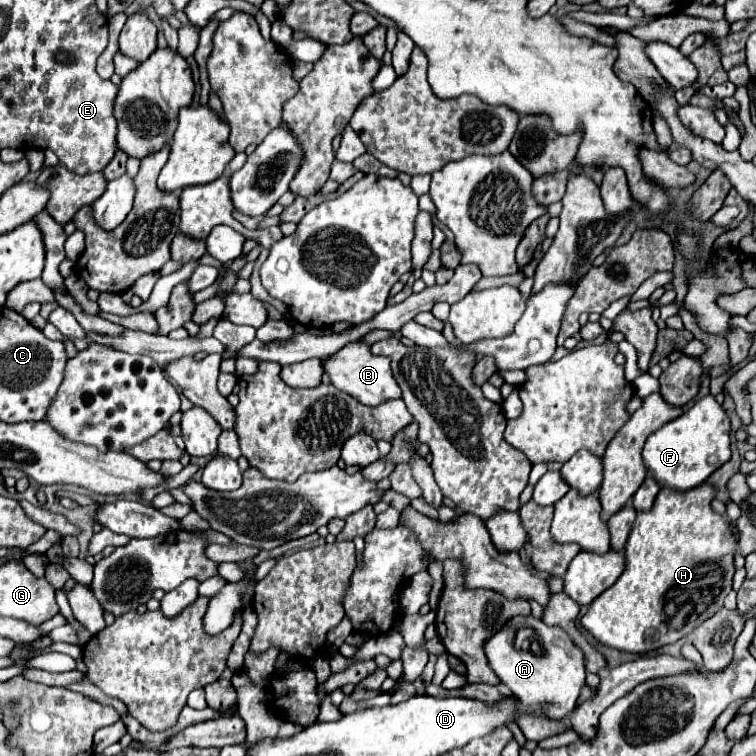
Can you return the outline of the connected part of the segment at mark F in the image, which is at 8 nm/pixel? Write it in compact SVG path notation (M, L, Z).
M712 395L702 397L678 419L652 433L642 451L648 473L672 491L688 491L702 485L720 465L730 459L730 419Z

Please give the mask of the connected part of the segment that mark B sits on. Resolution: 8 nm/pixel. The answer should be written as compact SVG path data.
M352 341L346 343L340 351L336 351L330 357L322 359L324 371L328 373L332 385L348 395L352 395L354 399L358 399L364 405L378 405L386 399L396 399L400 397L400 387L392 377L390 371L390 359L388 357L380 357L380 355L372 355L370 347L364 341Z

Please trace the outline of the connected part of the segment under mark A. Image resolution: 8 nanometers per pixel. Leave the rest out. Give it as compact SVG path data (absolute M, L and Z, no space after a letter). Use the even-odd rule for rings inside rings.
M516 615L508 619L498 633L484 641L482 651L490 669L524 705L550 703L552 711L558 713L550 715L550 719L562 719L574 711L586 679L586 663L582 651L572 643L564 629L550 627L534 615Z

